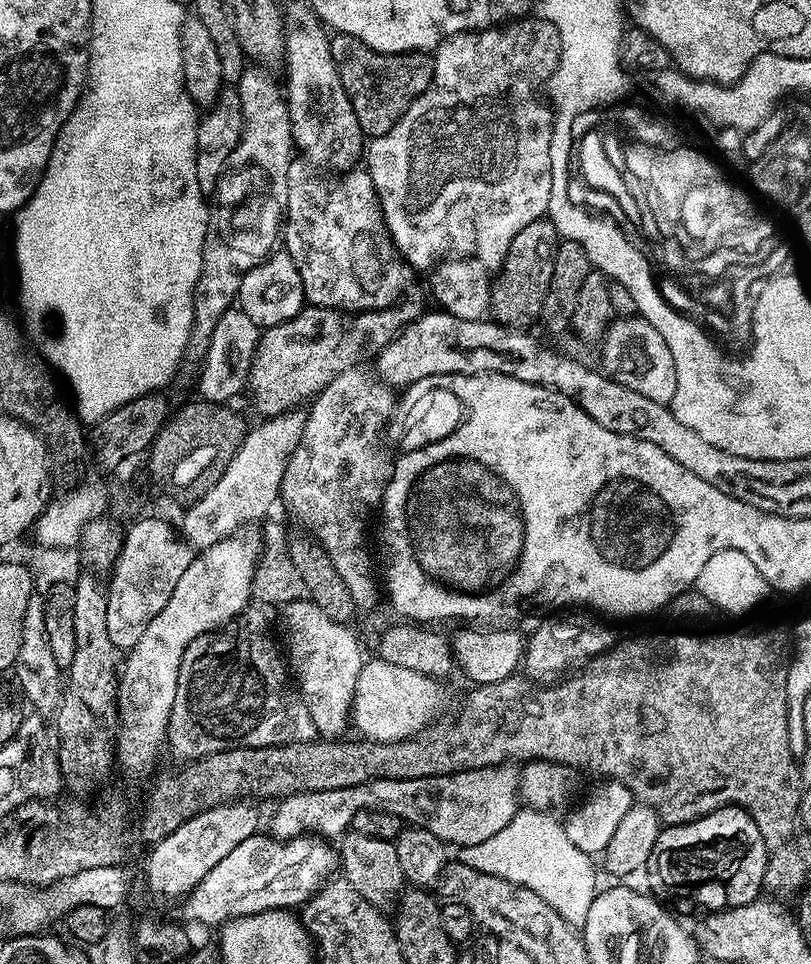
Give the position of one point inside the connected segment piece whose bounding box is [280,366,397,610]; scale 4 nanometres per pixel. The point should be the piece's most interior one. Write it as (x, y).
(336, 474)

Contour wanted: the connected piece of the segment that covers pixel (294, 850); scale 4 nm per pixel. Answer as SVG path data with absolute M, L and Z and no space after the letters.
M257 834L246 838L246 842L238 842L198 886L188 893L184 904L184 916L196 924L213 924L219 926L227 920L237 920L243 916L253 916L266 910L296 910L308 903L309 897L316 893L321 883L329 879L332 864L334 868L334 852L327 848L323 839L312 834L295 836L293 840L277 840L271 835Z

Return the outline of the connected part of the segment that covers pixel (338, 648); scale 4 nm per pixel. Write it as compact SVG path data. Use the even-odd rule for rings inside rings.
M307 598L288 602L283 605L282 612L284 628L292 643L290 668L317 733L324 738L343 737L340 735L350 728L354 686L362 663L360 644L347 623L330 618L330 614Z

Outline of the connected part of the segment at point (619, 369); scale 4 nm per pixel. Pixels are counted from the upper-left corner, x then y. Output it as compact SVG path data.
M621 315L618 322L609 323L604 331L602 347L604 347L603 371L618 380L622 386L630 386L630 390L638 390L638 394L646 394L650 402L668 404L674 394L676 379L674 366L668 359L666 342L660 340L658 330L645 324L639 315Z

